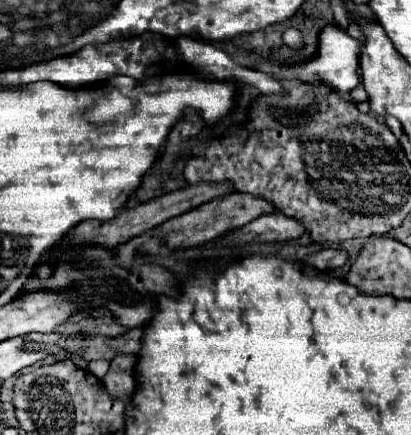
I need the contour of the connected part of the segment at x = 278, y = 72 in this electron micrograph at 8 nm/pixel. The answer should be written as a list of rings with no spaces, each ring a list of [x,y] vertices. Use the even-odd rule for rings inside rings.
[[[326,26],[320,34],[320,52],[316,58],[312,58],[304,64],[298,64],[298,66],[290,66],[290,68],[264,62],[264,64],[260,64],[260,70],[266,74],[272,74],[276,78],[300,78],[310,84],[324,82],[338,92],[350,92],[352,88],[358,86],[358,72],[356,72],[358,52],[360,52],[360,44],[356,40],[352,40],[344,30],[340,30],[338,26]]]

